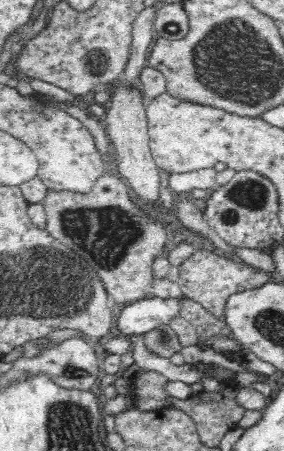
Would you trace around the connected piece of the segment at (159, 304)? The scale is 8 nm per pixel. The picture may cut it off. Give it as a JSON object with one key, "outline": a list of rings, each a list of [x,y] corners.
{"outline":[[[148,298],[126,304],[118,319],[116,327],[122,337],[141,335],[152,332],[158,327],[169,326],[180,315],[185,298]]]}

